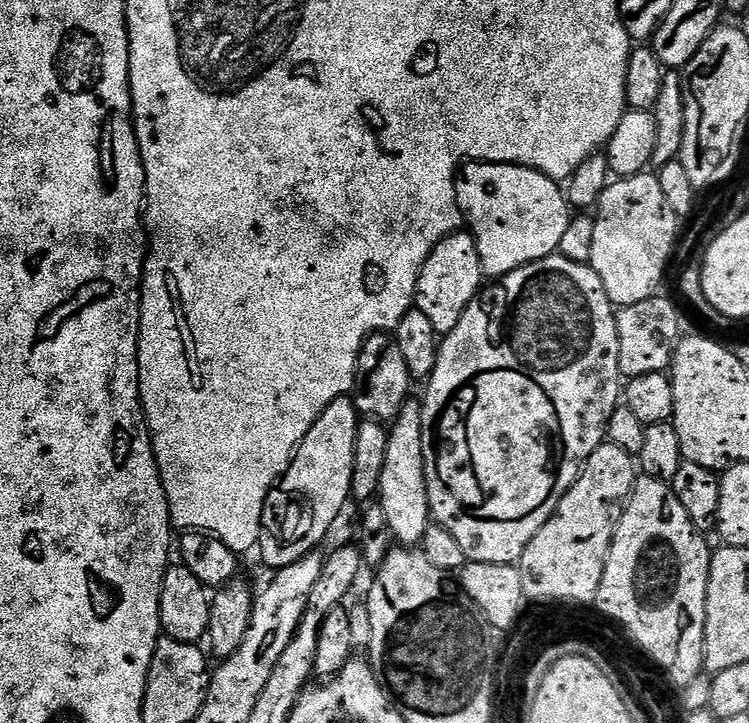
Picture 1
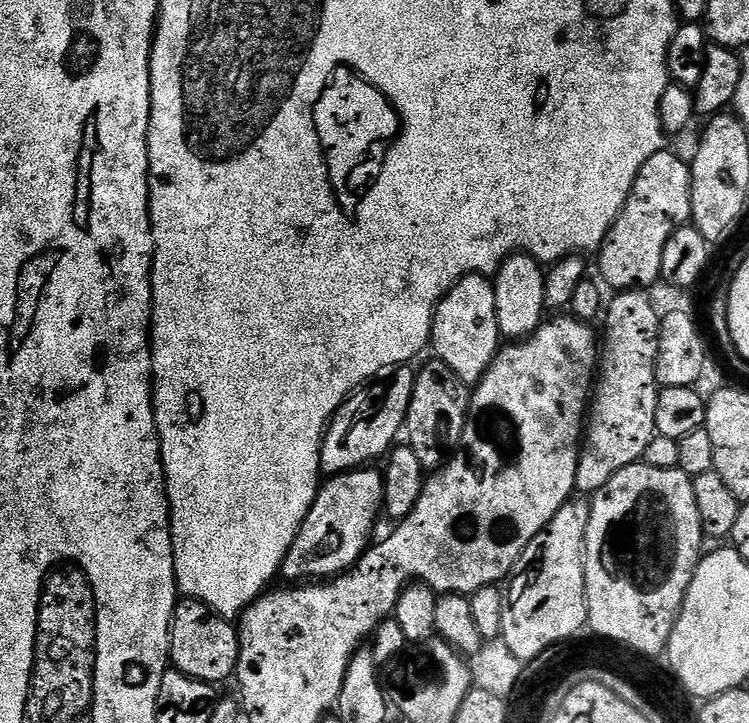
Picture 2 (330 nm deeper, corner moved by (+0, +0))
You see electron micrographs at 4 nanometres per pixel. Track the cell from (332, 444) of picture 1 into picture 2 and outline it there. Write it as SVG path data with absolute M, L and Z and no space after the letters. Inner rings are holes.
M397 366L391 370L385 371L379 378L365 384L363 388L353 392L352 395L349 396L347 400L345 400L344 405L340 407L340 409L336 411L335 416L333 416L332 419L328 421L328 428L324 431L324 441L320 447L320 470L325 477L331 478L340 475L341 472L351 472L355 469L371 465L373 462L376 462L372 460L378 459L379 456L380 459L387 457L390 449L397 443L396 435L398 435L399 432L401 435L402 429L405 427L408 418L408 407L410 406L412 395L414 394L414 382L416 381L416 374L417 369L415 367L412 368L412 366Z

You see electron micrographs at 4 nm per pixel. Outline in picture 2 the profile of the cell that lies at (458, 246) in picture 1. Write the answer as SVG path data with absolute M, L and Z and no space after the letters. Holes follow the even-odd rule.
M464 276L442 298L432 319L430 348L435 359L442 361L462 382L479 384L492 359L502 347L502 335L495 306L495 286L487 276Z

